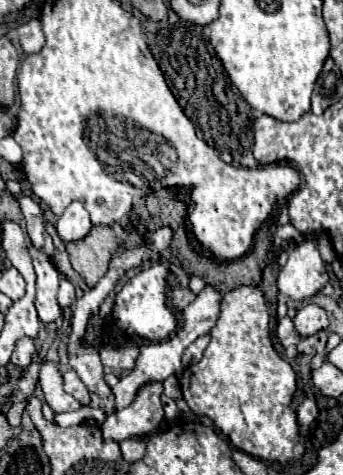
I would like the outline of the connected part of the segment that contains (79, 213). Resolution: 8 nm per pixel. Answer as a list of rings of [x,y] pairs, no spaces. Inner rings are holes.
[[[72,202],[58,218],[58,224],[56,224],[56,232],[64,242],[84,238],[90,232],[90,228],[92,228],[90,214],[82,202]]]

